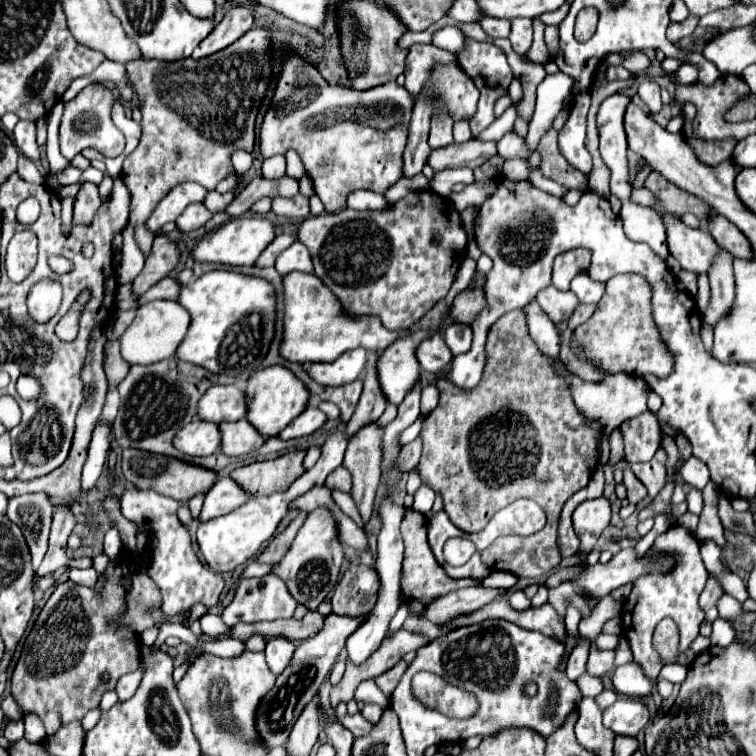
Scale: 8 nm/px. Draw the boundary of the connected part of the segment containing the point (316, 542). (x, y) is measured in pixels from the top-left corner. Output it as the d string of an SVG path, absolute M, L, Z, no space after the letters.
M320 507L312 513L308 513L304 525L300 527L300 531L294 537L286 555L278 563L272 565L270 573L278 575L288 585L290 595L300 605L306 605L310 611L316 611L316 607L324 601L324 597L338 583L344 551L338 545L336 535L338 535L338 531L334 529L334 517L330 517L330 511L326 507Z

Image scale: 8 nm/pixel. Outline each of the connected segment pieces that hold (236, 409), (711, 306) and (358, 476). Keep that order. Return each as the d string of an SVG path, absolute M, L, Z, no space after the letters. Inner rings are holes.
M212 385L198 401L198 417L210 423L238 421L246 415L246 395L234 385Z
M720 249L718 261L714 261L714 269L708 273L710 277L710 303L702 311L702 321L708 325L716 325L722 317L730 313L730 305L734 303L734 273L732 273L732 255Z
M366 425L350 441L344 457L344 467L352 473L350 495L360 511L364 525L370 521L374 511L374 497L380 481L382 465L382 431L378 425Z

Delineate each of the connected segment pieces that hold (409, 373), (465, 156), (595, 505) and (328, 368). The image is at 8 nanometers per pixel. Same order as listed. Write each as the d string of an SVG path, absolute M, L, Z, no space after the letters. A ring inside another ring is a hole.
M418 331L410 333L410 337L400 337L394 345L386 347L384 353L378 357L376 373L380 389L388 403L398 405L402 397L406 397L408 389L418 381L420 369L414 357L414 345L432 333Z
M470 139L470 141L460 143L460 145L452 143L448 147L434 149L426 163L436 173L442 171L442 169L448 169L448 167L470 167L470 169L476 169L476 167L480 167L482 163L486 163L494 155L496 155L496 143L492 143L492 141L482 143L482 141Z
M600 497L580 503L574 509L572 521L574 521L574 531L580 539L578 559L581 564L587 564L588 553L596 545L600 533L610 525L610 501Z
M358 347L342 353L336 361L312 363L312 367L308 367L308 375L320 385L338 387L358 379L362 375L364 361L366 361L366 349Z

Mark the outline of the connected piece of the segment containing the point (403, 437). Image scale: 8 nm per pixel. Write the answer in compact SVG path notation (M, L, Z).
M422 415L422 417L418 417L408 429L404 429L402 433L400 433L400 437L398 437L398 445L402 447L402 445L406 445L406 443L410 443L410 441L414 441L416 437L418 437L418 433L420 433L420 429L422 429L422 421L424 421L426 417Z

